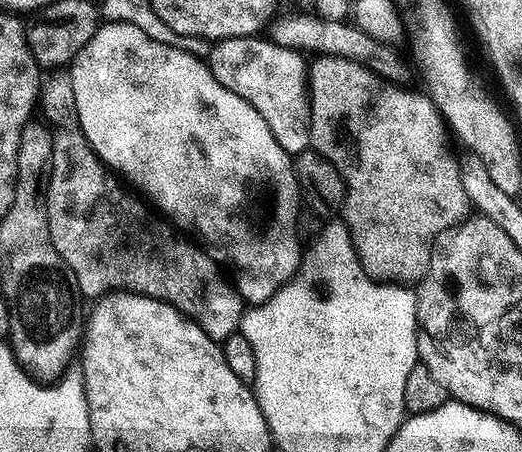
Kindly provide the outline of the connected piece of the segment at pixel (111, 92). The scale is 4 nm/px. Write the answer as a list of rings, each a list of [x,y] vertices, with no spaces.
[[[106,21],[99,24],[98,30],[84,43],[82,50],[76,54],[68,66],[78,125],[86,137],[86,142],[90,144],[91,151],[107,169],[125,178],[139,194],[144,195],[147,202],[153,205],[154,201],[153,208],[159,214],[167,213],[167,215],[162,215],[169,218],[175,226],[187,225],[188,228],[195,229],[203,237],[201,240],[211,250],[219,249],[238,268],[236,288],[242,296],[243,302],[250,305],[263,305],[283,285],[295,280],[298,266],[302,264],[304,256],[304,245],[299,238],[300,211],[298,211],[298,201],[300,205],[300,190],[294,174],[291,154],[286,153],[284,147],[280,147],[276,135],[272,135],[272,131],[268,127],[268,123],[264,123],[260,111],[256,111],[256,107],[252,107],[244,99],[240,99],[240,95],[228,91],[228,87],[221,85],[214,78],[209,64],[203,58],[201,61],[200,58],[193,57],[188,50],[177,49],[174,45],[165,45],[164,42],[157,41],[156,38],[157,36],[140,31],[140,27],[132,27],[132,23]]]

